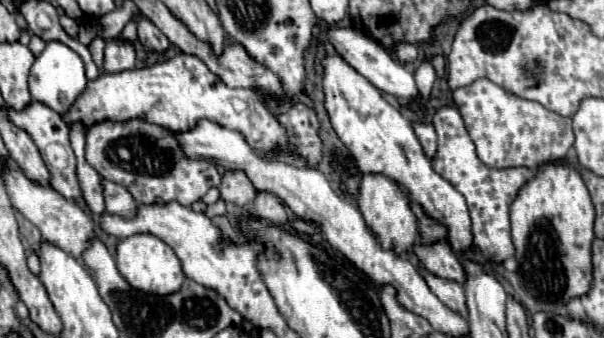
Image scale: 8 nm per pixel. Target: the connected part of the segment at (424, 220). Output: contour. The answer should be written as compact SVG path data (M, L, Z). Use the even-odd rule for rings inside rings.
M411 203L411 207L413 207L413 211L415 211L417 219L419 219L419 233L421 233L421 241L423 241L423 243L447 239L447 229L445 229L441 223L433 221L433 219L425 213L425 209L423 209L421 205Z

